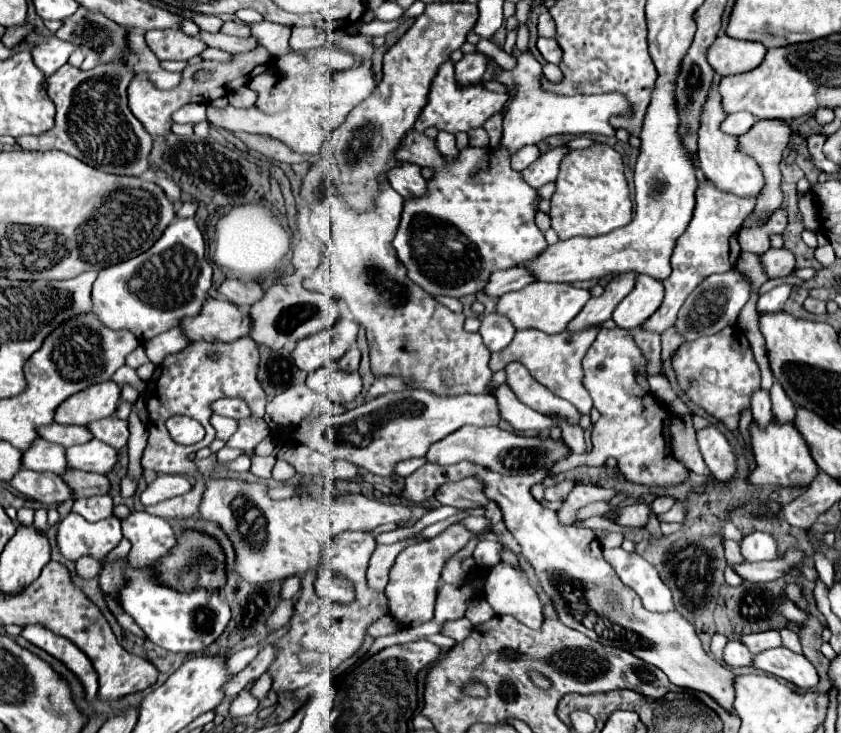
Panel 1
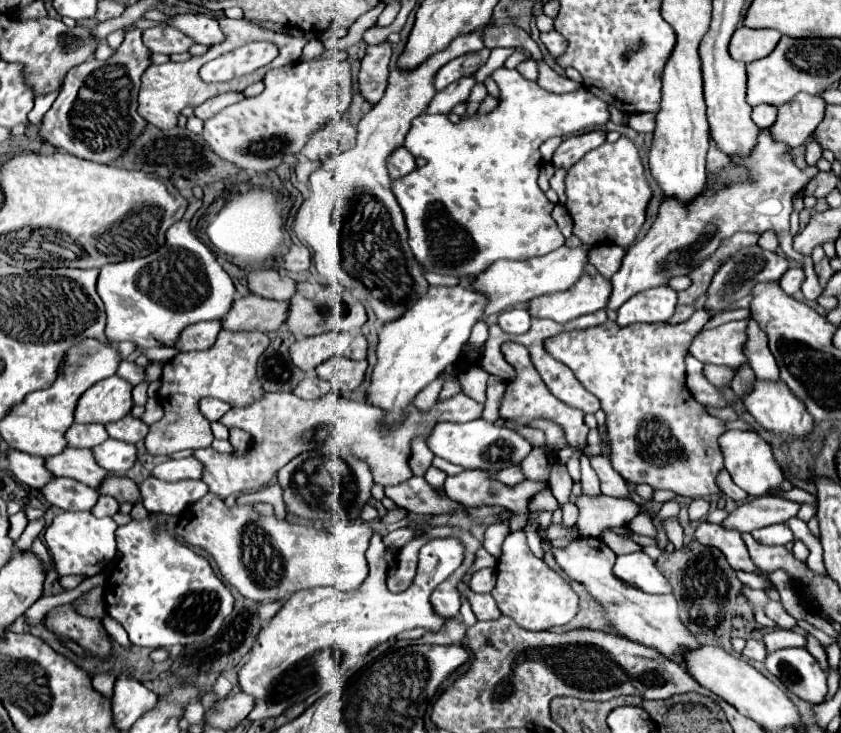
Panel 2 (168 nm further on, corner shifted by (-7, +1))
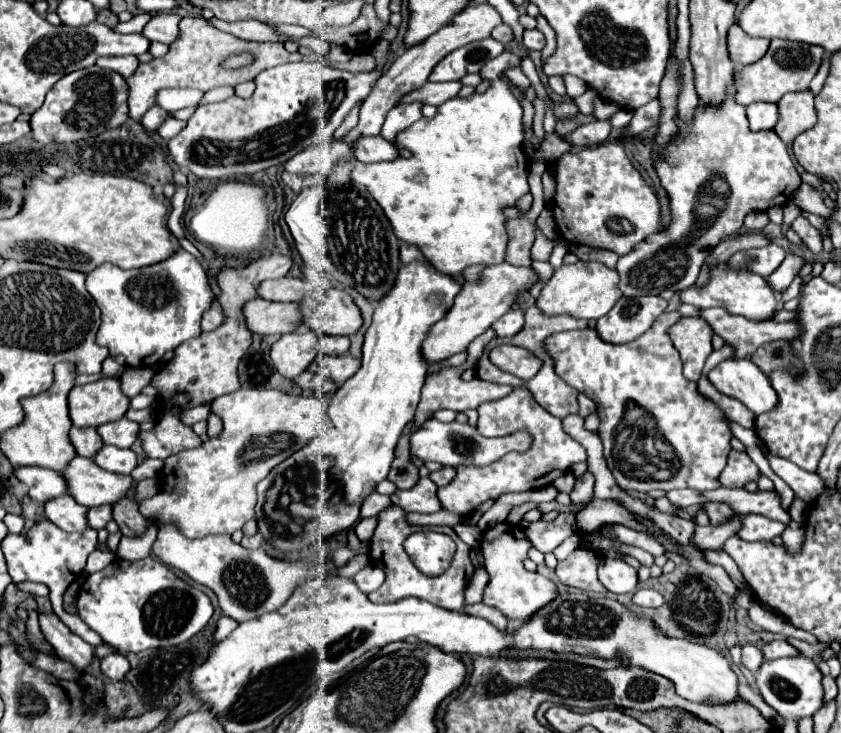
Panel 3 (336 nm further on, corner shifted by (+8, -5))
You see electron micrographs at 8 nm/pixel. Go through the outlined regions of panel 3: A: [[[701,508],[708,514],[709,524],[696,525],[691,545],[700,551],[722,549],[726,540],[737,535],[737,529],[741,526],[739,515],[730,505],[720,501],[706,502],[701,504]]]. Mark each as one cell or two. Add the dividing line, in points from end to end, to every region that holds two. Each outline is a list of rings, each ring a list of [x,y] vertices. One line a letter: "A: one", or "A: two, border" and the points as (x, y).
A: two, border (737, 515), (720, 526), (709, 524)

